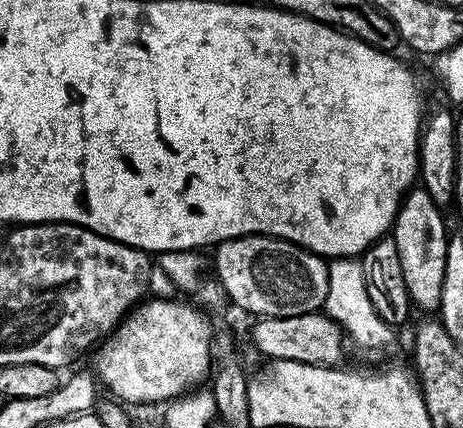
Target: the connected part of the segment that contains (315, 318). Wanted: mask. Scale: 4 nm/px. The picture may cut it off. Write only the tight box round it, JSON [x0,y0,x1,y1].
[253,311,347,367]

